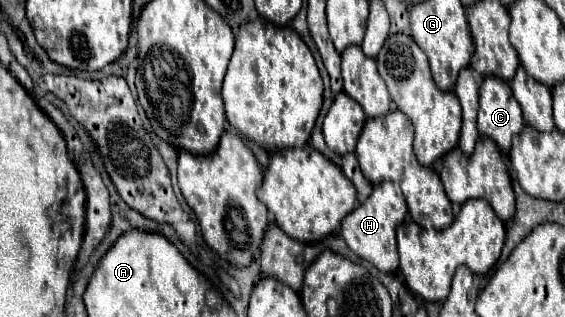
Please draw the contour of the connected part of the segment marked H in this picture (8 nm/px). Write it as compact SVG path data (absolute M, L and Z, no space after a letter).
M381 182L373 188L369 200L365 204L359 204L351 214L347 214L341 222L341 236L351 252L355 252L359 258L371 262L377 270L393 274L399 268L399 256L397 256L397 242L395 242L395 230L407 216L407 204L401 194L401 188L389 182Z

